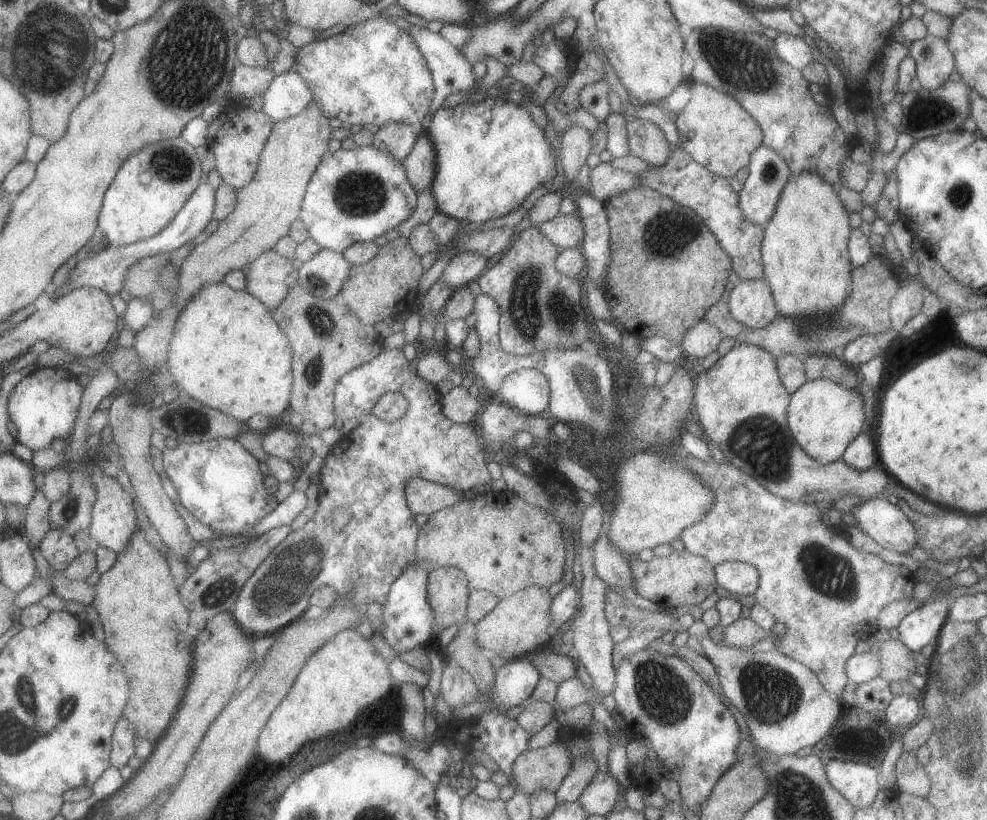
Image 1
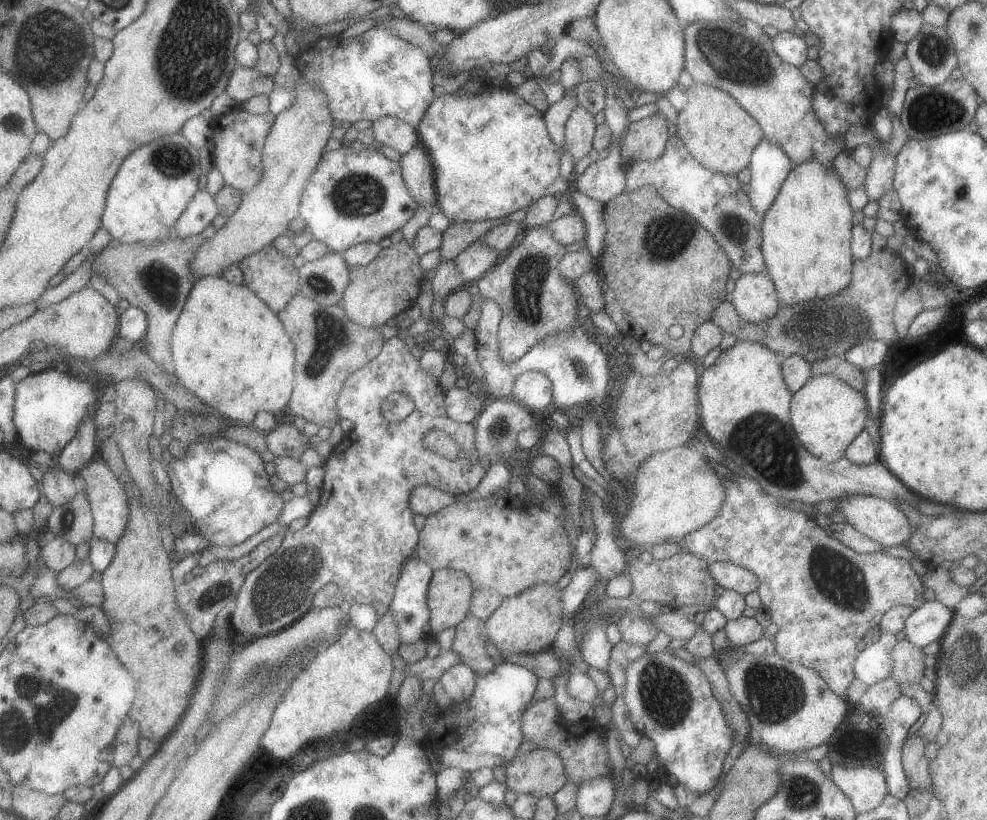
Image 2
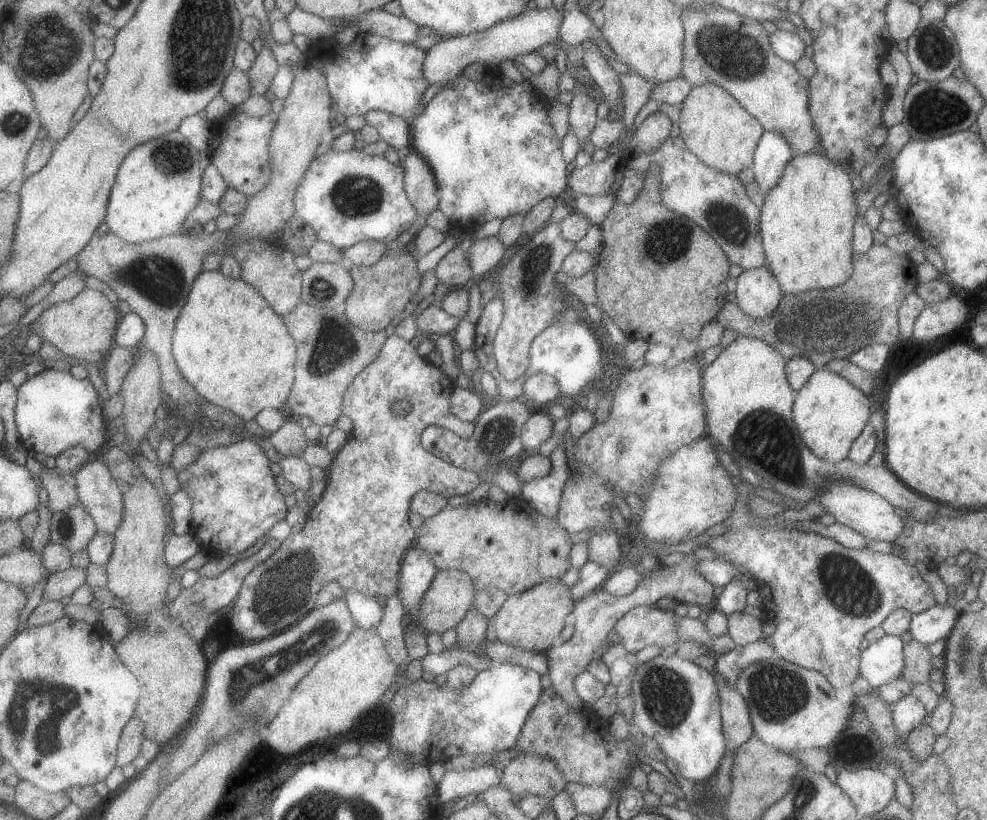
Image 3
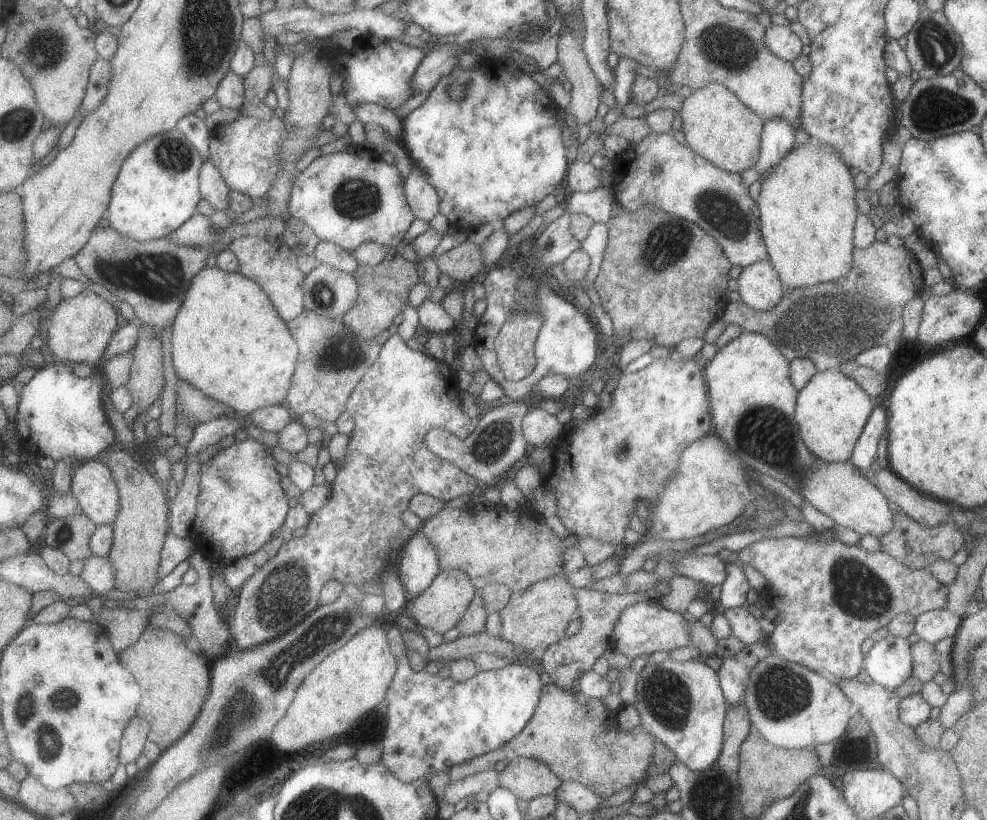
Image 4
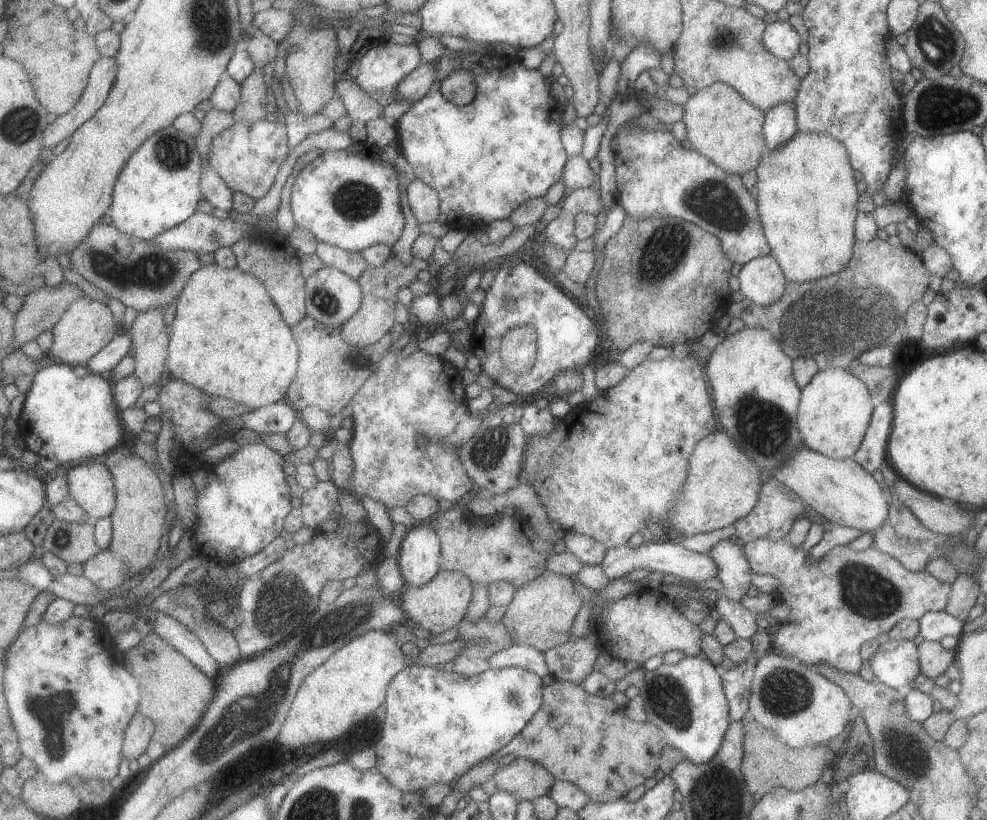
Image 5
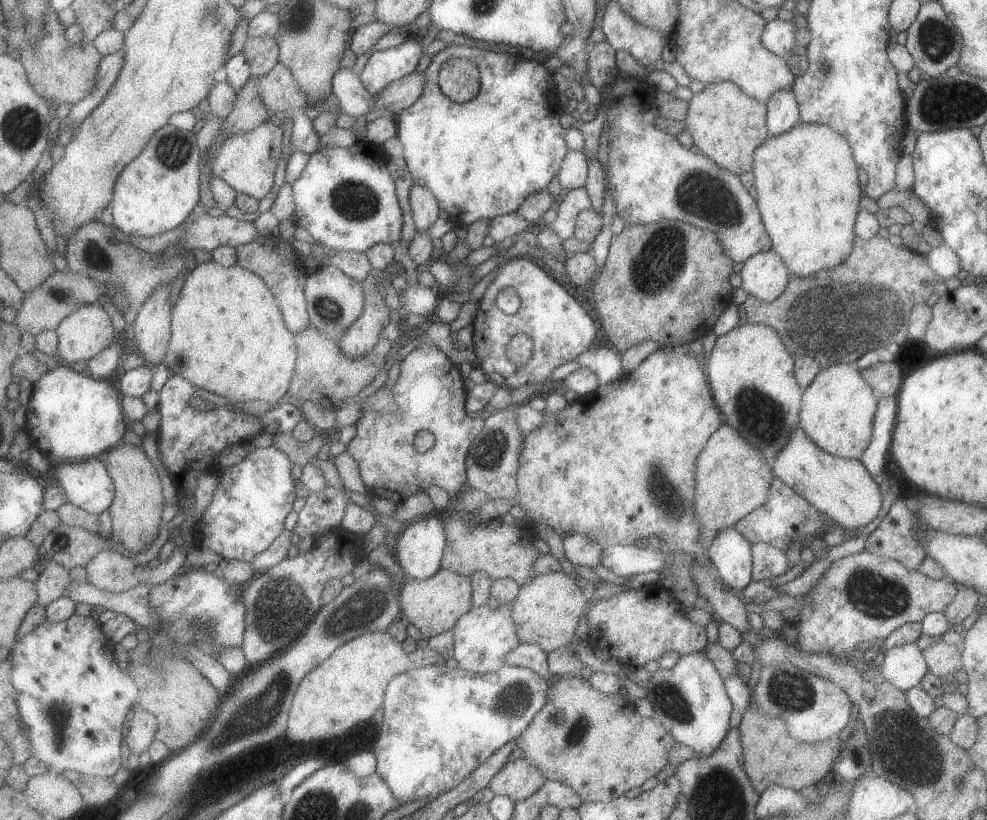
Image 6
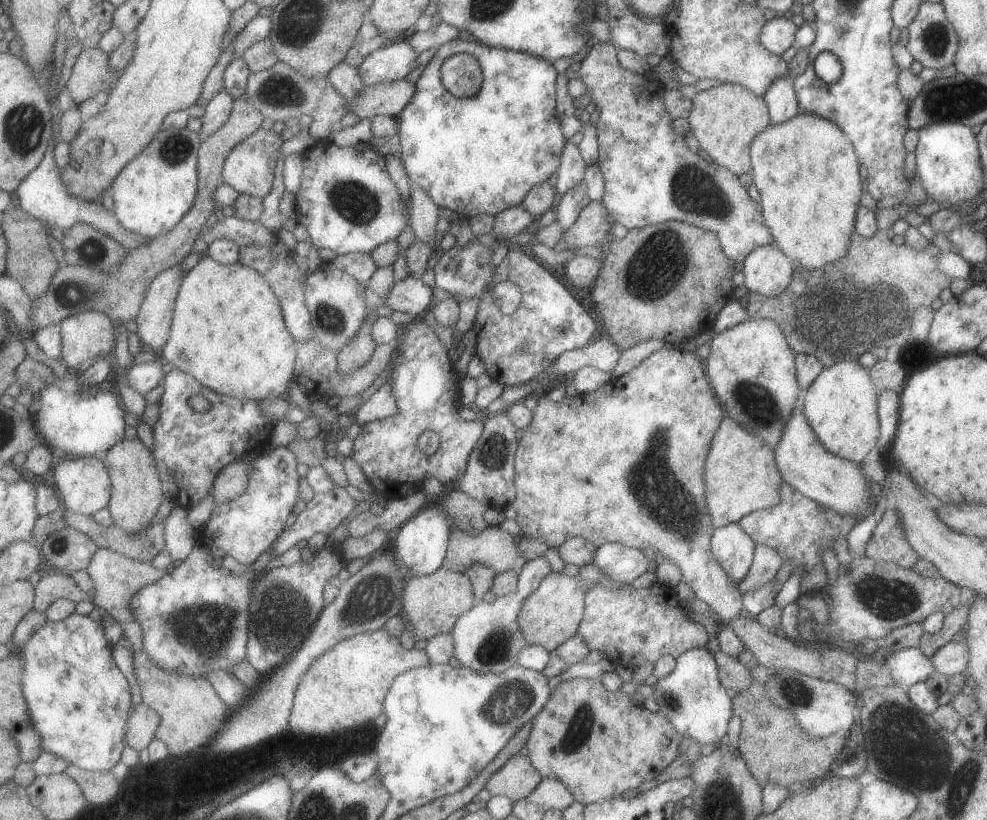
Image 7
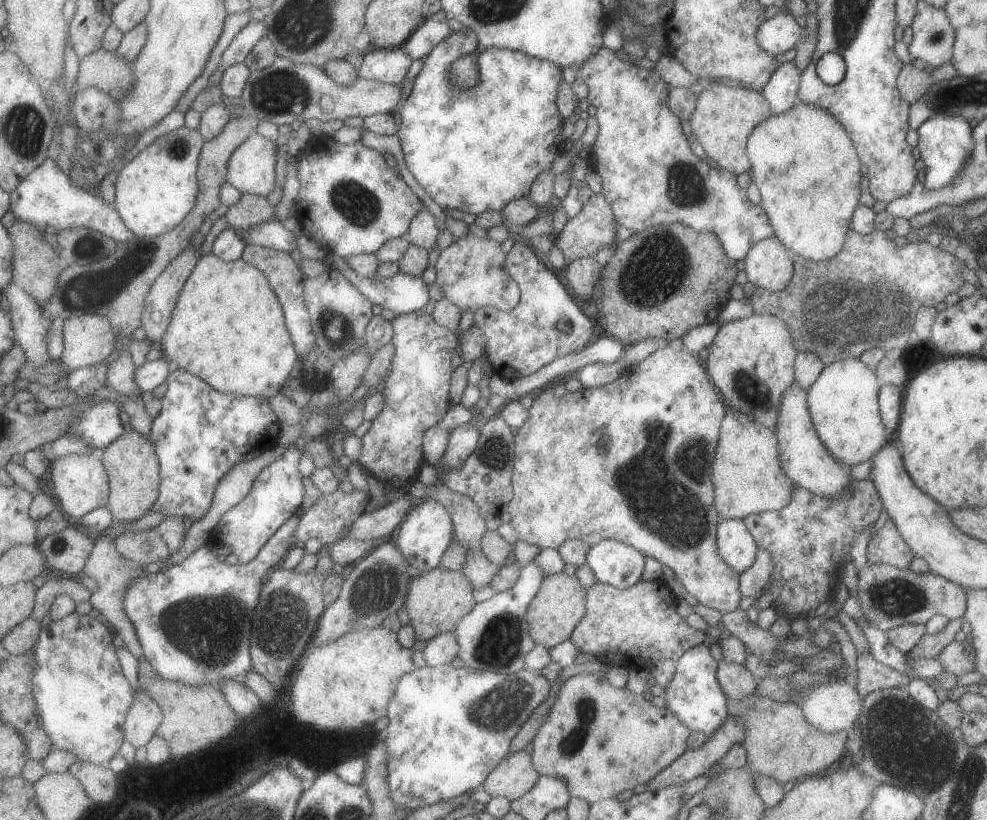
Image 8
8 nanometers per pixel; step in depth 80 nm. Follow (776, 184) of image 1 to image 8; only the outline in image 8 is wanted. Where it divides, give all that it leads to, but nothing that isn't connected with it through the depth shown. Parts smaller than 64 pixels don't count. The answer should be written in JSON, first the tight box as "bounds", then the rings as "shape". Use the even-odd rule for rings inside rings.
{"bounds":[760,61,800,115],"shape":[[[793,61],[781,63],[762,86],[760,93],[769,103],[773,115],[785,112],[799,101],[800,74],[800,70]]]}

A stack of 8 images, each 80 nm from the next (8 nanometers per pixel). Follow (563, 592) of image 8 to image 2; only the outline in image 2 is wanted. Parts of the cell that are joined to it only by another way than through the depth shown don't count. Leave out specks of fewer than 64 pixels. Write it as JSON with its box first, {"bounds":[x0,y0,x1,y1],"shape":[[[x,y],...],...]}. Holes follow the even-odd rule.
{"bounds":[470,583,565,653],"shape":[[[541,583],[510,597],[502,597],[491,589],[474,589],[470,610],[477,618],[486,621],[487,638],[491,640],[499,652],[538,653],[549,651],[552,648],[555,633],[559,630],[559,626],[565,622],[562,616],[561,593],[562,589],[558,589],[556,583]]]}

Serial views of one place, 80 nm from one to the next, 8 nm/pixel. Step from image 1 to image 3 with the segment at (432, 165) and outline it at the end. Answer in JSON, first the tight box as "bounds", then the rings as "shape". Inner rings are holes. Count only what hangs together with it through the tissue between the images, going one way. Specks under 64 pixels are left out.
{"bounds":[402,148,440,217],"shape":[[[412,148],[407,151],[402,164],[406,168],[407,194],[418,214],[428,217],[440,203],[436,176],[428,162]]]}

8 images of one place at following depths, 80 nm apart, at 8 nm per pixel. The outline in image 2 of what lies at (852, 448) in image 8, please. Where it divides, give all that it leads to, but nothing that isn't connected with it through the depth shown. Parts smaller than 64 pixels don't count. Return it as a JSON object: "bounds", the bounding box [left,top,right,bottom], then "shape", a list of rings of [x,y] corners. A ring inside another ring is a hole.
{"bounds":[789,375,868,463],"shape":[[[813,375],[797,392],[792,393],[789,418],[792,429],[805,450],[826,463],[832,463],[844,456],[847,445],[861,432],[861,429],[868,428],[867,408],[867,395],[864,392],[855,390],[833,375]]]}

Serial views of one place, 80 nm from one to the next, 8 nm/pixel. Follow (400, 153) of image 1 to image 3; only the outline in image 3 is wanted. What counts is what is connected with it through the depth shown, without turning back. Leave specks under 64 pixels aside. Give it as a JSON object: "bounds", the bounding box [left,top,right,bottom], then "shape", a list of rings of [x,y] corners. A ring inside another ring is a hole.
{"bounds":[364,109,412,152],"shape":[[[375,109],[367,112],[364,120],[379,131],[382,146],[388,145],[403,152],[411,148],[412,126],[402,116]]]}

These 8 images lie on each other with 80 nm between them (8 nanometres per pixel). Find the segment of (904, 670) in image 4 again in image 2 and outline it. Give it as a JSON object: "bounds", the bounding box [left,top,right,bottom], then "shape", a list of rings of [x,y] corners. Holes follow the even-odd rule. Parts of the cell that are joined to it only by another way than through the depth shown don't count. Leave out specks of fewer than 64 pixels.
{"bounds":[852,631,897,687],"shape":[[[879,631],[878,640],[859,651],[852,666],[854,677],[867,687],[889,677],[893,666],[892,650],[897,640],[894,634]]]}

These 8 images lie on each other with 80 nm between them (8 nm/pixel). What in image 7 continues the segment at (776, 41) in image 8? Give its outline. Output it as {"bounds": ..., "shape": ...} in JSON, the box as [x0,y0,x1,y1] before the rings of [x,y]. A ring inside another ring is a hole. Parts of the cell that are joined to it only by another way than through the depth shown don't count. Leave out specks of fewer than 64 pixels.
{"bounds":[759,16,798,55],"shape":[[[787,16],[773,17],[761,27],[759,42],[769,52],[780,55],[790,46],[796,45],[794,34],[797,29],[798,25]]]}

